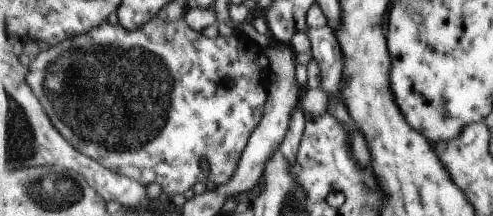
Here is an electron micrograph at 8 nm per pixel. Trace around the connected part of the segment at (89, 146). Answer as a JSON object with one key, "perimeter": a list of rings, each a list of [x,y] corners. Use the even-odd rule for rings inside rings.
{"perimeter":[[[155,17],[145,27],[135,29],[135,31],[125,29],[120,22],[111,24],[107,20],[85,35],[75,35],[71,39],[65,39],[59,45],[53,45],[53,47],[42,51],[33,60],[27,62],[27,68],[29,85],[41,100],[55,127],[65,136],[65,139],[69,140],[69,143],[73,144],[73,147],[104,164],[111,171],[136,179],[141,185],[158,183],[168,197],[177,195],[177,193],[189,195],[202,188],[205,183],[219,186],[233,179],[233,175],[236,175],[239,170],[241,158],[253,132],[260,126],[261,120],[264,118],[273,83],[273,71],[267,48],[259,46],[251,37],[242,32],[233,33],[230,36],[218,35],[216,38],[210,39],[203,33],[191,29],[185,17],[171,22]],[[203,161],[207,161],[210,166],[208,173],[205,173],[205,169],[201,167]]]}

